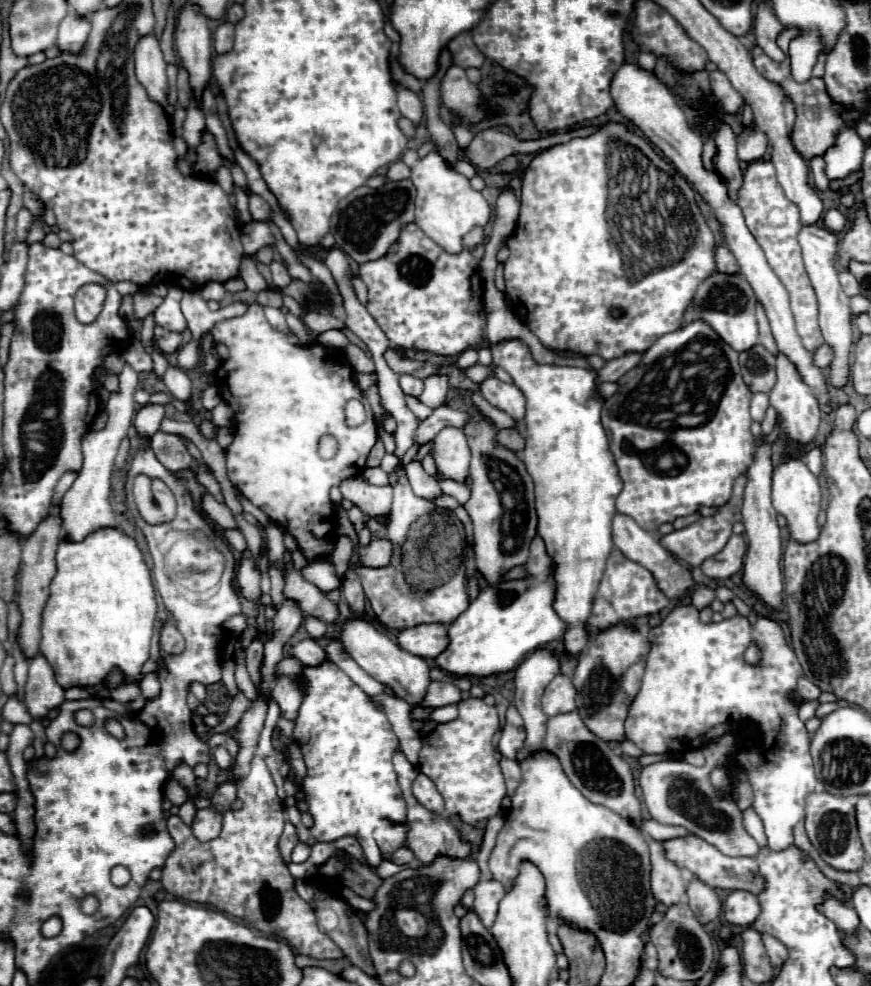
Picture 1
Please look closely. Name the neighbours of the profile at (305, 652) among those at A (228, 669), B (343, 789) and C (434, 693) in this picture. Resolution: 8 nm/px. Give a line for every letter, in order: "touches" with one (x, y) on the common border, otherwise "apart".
A: apart
B: touches (318, 664)
C: apart

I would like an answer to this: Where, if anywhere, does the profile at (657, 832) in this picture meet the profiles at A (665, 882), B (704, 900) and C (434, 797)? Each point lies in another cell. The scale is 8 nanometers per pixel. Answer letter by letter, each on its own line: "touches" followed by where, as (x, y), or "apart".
A: touches (654, 839)
B: apart
C: apart

